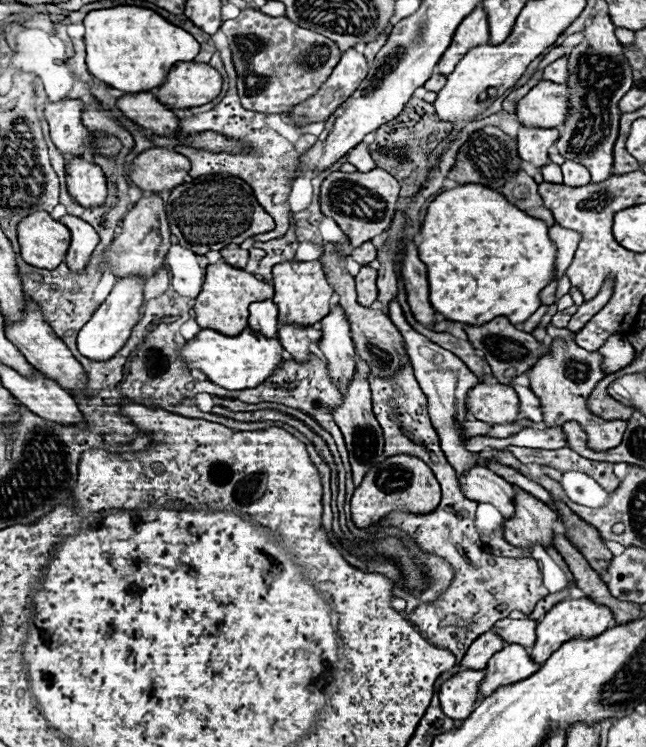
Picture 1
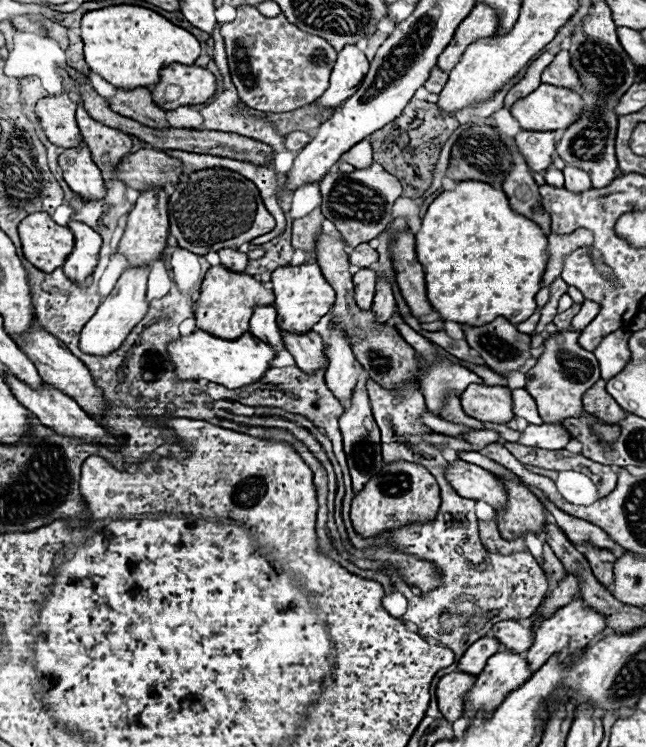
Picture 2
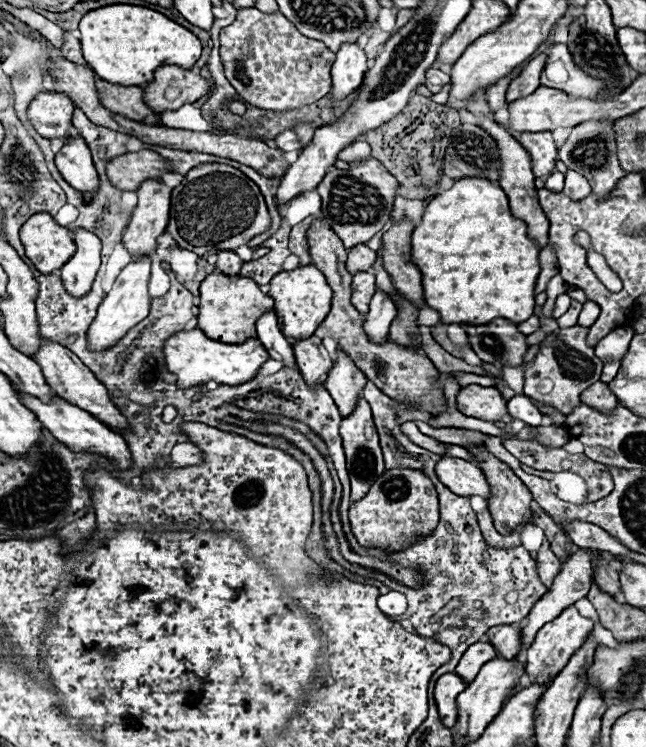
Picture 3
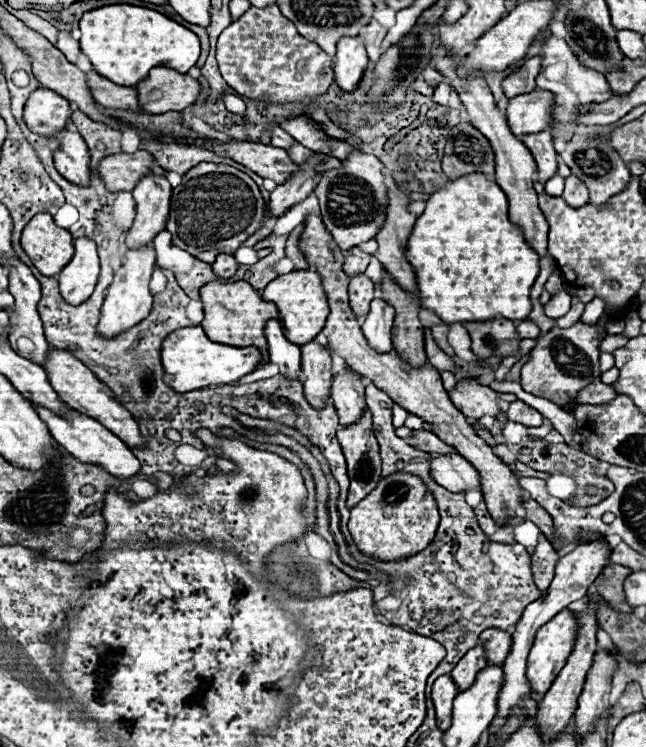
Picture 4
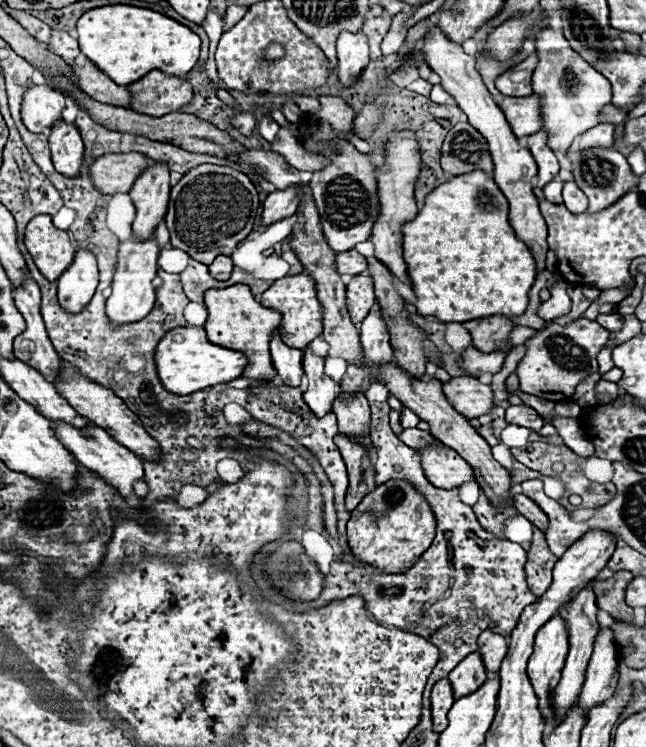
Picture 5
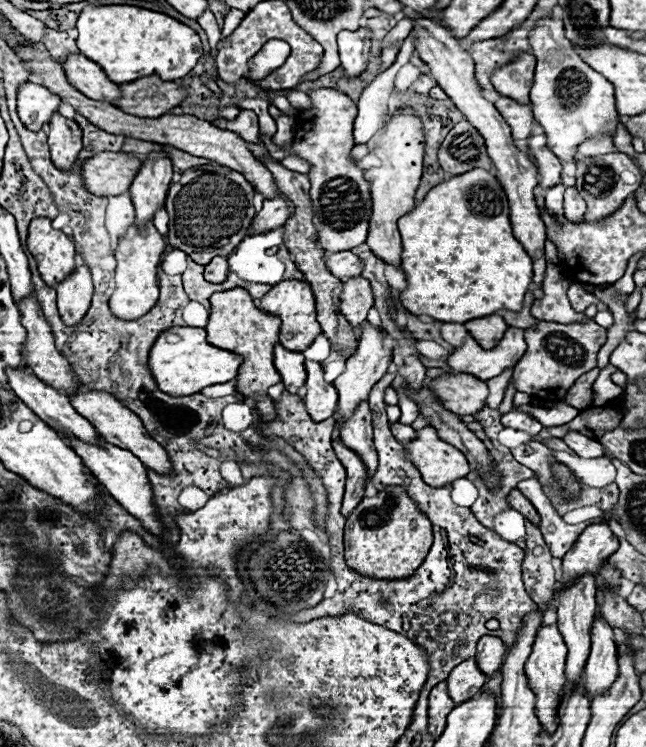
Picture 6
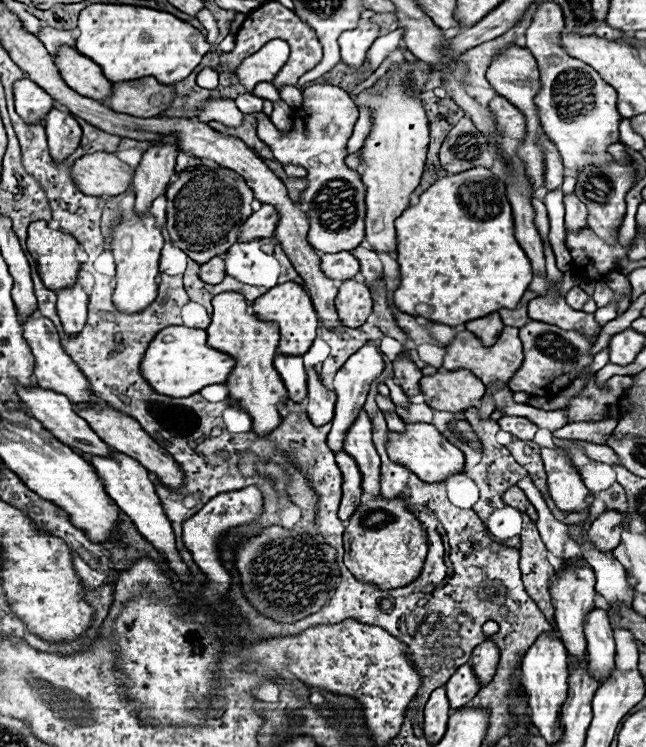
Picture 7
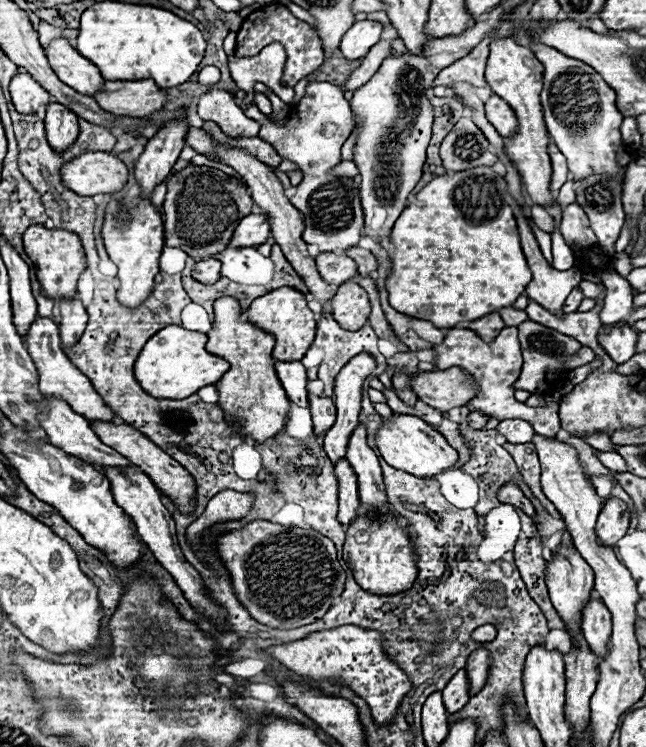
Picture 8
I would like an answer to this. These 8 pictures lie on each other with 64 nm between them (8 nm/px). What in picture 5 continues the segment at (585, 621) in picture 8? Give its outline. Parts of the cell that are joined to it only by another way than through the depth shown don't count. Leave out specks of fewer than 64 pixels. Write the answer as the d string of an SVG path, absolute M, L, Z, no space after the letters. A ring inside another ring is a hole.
M600 626L594 642L594 654L586 668L580 706L588 712L592 706L610 698L616 690L618 674L618 648L614 642L614 632L608 626Z

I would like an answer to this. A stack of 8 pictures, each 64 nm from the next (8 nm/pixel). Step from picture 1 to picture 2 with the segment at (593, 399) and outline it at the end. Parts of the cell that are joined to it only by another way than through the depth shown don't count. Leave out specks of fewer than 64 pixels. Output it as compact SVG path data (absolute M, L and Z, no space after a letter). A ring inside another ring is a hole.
M598 380L598 382L586 392L586 396L584 396L584 408L586 408L590 414L602 418L604 422L618 422L622 416L626 416L626 412L606 394L604 384L606 384L604 380Z

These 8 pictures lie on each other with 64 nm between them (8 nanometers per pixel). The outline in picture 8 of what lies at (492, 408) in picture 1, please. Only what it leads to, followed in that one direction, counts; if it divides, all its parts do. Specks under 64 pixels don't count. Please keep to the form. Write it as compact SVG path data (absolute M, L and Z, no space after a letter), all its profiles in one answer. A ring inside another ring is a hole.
M458 368L418 372L410 380L410 388L422 402L442 412L468 404L468 400L476 392L472 378L466 378L466 372Z

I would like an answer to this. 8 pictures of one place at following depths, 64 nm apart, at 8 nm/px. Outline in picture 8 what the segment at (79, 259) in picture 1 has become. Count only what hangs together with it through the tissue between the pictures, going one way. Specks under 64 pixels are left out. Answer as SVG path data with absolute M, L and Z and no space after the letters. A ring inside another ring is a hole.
M78 298L74 300L60 300L60 310L62 310L62 322L60 322L60 340L62 340L62 350L66 352L70 346L78 342L82 336L88 314Z

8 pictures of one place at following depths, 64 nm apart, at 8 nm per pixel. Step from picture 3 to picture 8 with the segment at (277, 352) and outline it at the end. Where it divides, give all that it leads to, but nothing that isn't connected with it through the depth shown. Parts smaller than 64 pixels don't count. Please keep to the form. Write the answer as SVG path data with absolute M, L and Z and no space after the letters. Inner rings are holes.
M276 362L276 374L290 398L290 402L308 408L308 374L300 362Z

